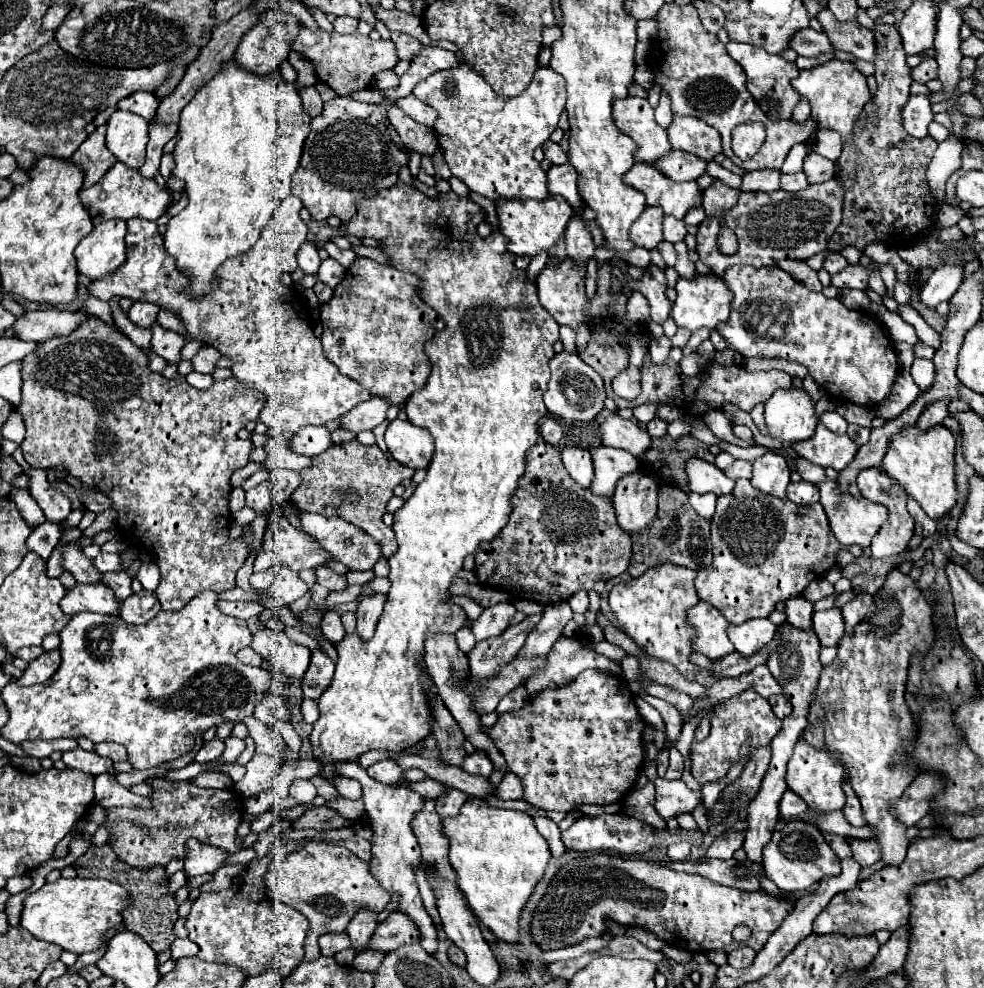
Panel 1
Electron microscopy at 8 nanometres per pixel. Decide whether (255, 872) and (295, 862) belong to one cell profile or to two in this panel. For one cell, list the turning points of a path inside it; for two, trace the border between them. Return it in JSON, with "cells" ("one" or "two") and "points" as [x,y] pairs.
{"cells":"two","points":[[288,854],[284,861],[275,862],[269,866],[269,870],[265,874],[266,889],[274,901],[286,904],[301,912],[303,916],[306,916]]}

